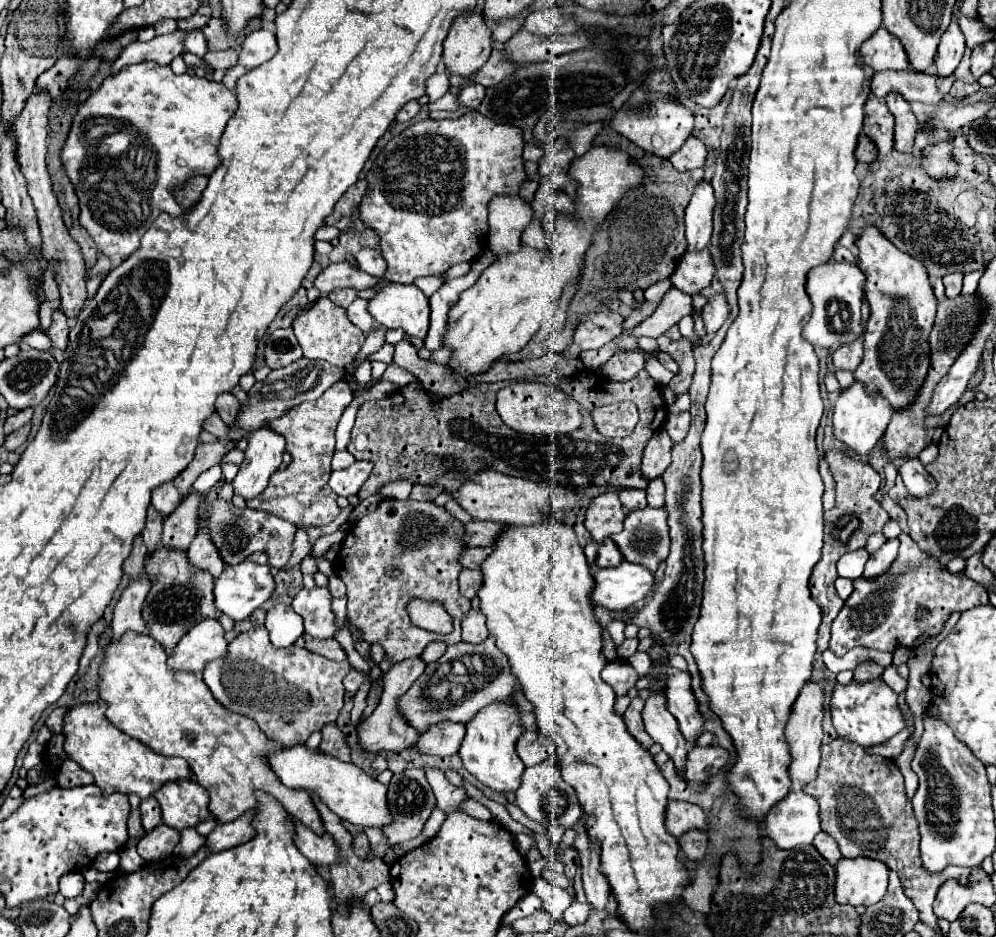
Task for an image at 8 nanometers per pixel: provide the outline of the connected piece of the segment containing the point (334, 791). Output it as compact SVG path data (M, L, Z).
M307 743L277 749L267 755L267 763L279 775L279 781L283 785L291 789L303 789L309 795L317 795L333 813L349 823L355 823L359 827L383 827L391 823L385 797L387 787L363 773L353 763L345 763L335 755L325 755L319 749L309 749Z

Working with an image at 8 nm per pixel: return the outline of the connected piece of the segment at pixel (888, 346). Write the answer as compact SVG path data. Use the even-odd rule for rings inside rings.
M875 227L863 231L857 247L857 265L867 277L865 299L871 305L871 317L863 337L865 355L853 375L865 385L867 395L881 395L895 411L901 411L915 401L929 371L929 331L933 329L937 299L923 263L893 247Z

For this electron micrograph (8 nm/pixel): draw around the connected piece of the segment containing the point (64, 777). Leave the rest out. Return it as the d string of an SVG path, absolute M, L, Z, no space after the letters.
M65 759L61 769L57 771L57 785L59 787L77 787L77 785L89 785L93 783L93 775L89 775L81 765L77 765L71 759Z

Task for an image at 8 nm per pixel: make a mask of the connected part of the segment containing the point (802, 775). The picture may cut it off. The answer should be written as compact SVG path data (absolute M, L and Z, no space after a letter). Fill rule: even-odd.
M809 681L797 701L793 703L789 723L785 727L785 737L791 753L791 765L789 765L789 777L791 777L791 789L799 791L805 783L811 783L813 777L817 777L817 767L819 767L819 747L821 747L821 719L823 719L823 691L819 685Z

